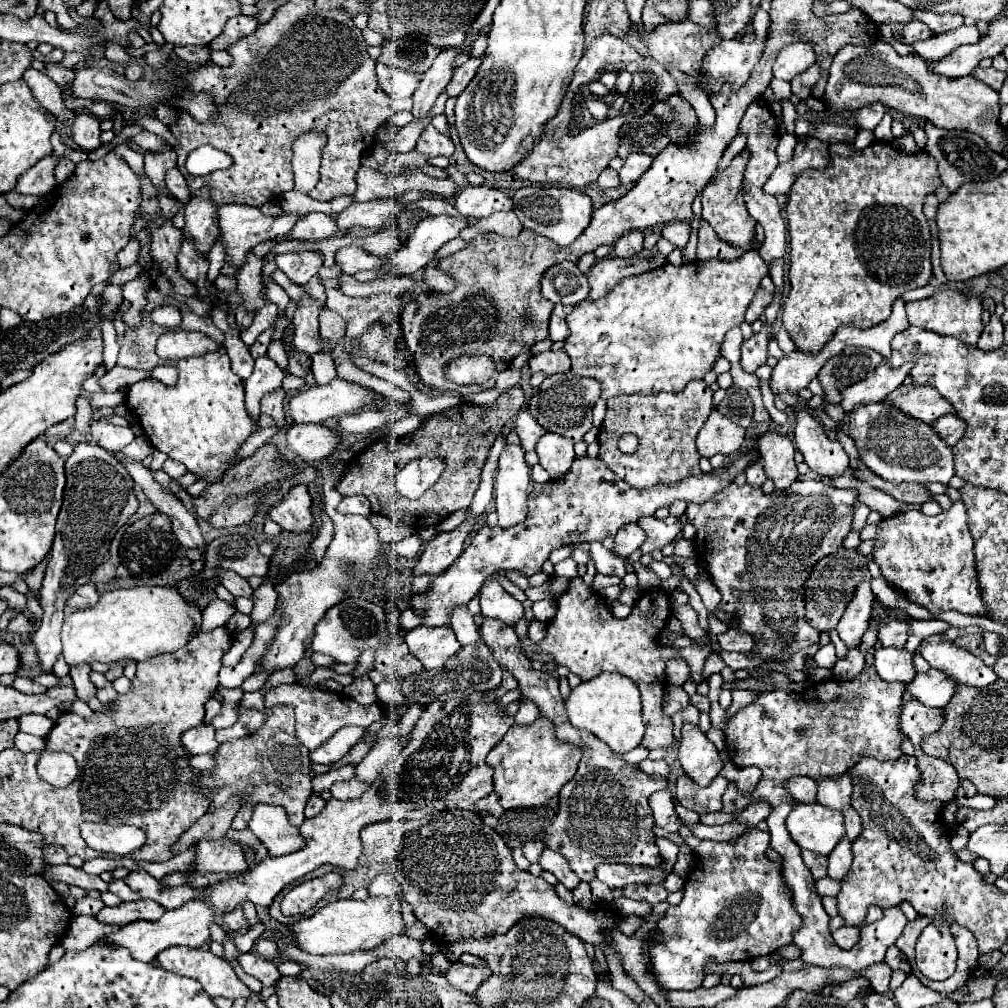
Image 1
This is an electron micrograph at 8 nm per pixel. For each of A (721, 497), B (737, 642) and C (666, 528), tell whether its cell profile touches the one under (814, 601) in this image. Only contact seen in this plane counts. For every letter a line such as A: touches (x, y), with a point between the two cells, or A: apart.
A: touches (804, 590)
B: apart
C: apart

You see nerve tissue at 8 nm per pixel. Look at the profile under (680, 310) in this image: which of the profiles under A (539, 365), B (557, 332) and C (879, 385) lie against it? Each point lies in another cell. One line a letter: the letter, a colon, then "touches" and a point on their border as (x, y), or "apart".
A: touches (569, 358)
B: touches (567, 324)
C: apart

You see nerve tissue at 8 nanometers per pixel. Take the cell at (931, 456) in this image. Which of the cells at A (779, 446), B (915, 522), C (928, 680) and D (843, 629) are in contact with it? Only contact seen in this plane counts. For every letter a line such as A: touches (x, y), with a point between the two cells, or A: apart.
A: apart
B: apart
C: apart
D: apart

